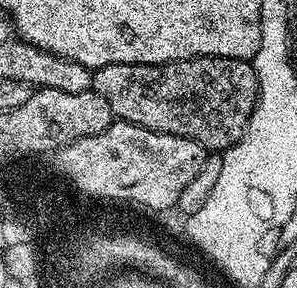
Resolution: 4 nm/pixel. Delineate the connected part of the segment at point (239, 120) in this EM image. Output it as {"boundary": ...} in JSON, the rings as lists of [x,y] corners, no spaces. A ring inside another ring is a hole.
{"boundary":[[[198,56],[183,62],[163,62],[159,66],[112,62],[93,71],[91,89],[107,100],[107,108],[111,108],[116,119],[129,121],[156,134],[195,140],[209,152],[224,152],[234,146],[243,136],[249,118],[257,109],[257,74],[252,61],[243,58]]]}

